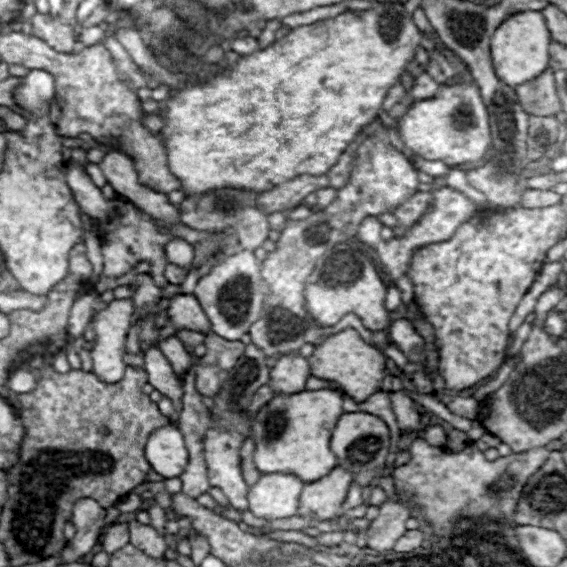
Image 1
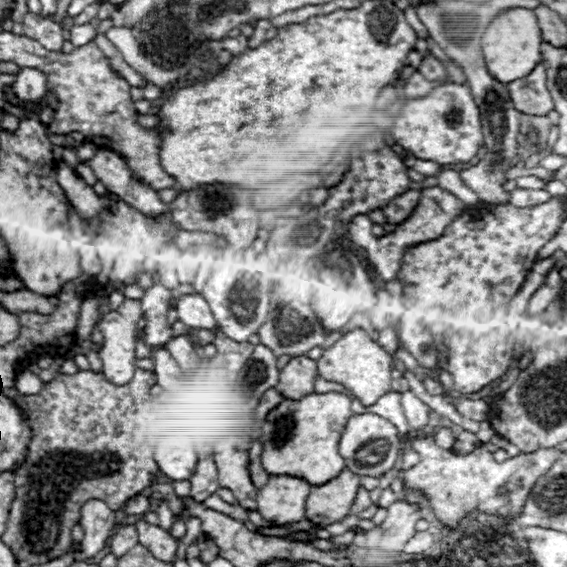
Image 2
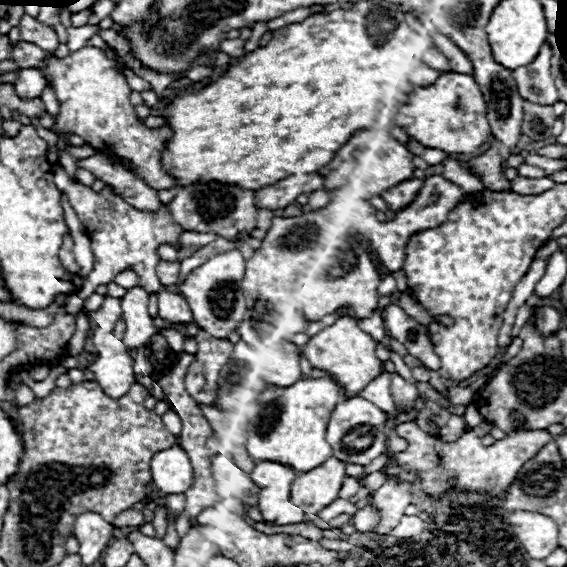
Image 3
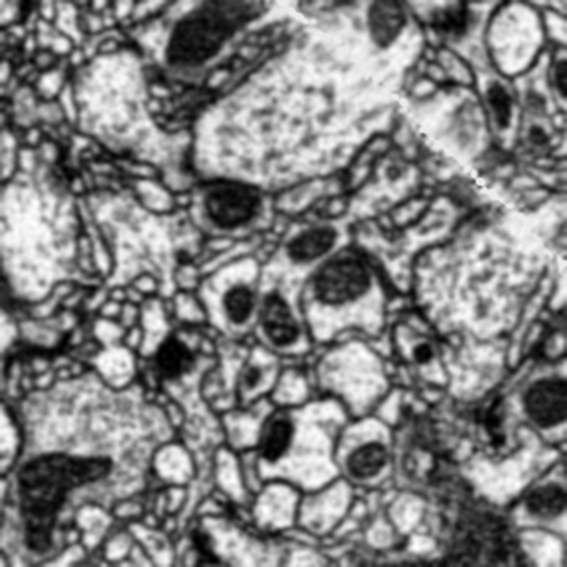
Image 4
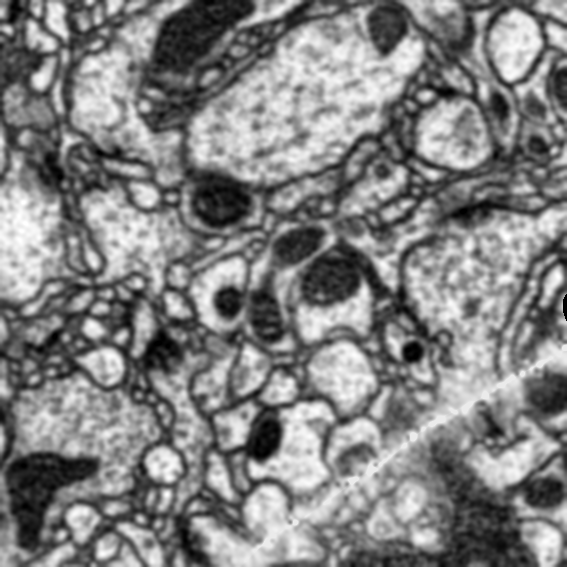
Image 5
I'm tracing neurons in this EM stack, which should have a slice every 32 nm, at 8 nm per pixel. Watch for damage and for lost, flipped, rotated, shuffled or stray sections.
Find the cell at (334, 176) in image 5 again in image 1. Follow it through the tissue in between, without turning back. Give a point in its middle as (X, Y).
(288, 195)

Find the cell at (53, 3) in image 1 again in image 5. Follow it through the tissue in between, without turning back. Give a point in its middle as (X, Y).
(56, 21)

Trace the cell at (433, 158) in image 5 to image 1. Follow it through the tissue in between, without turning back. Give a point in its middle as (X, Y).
(453, 127)

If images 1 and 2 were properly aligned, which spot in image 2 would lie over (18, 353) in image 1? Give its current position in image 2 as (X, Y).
(27, 355)

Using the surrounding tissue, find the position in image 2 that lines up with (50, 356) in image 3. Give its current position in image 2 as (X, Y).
(55, 344)

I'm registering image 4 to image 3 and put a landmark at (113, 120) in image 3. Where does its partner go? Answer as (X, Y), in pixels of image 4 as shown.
(129, 125)

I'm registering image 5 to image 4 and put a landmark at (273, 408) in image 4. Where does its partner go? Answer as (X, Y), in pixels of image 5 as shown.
(263, 407)

